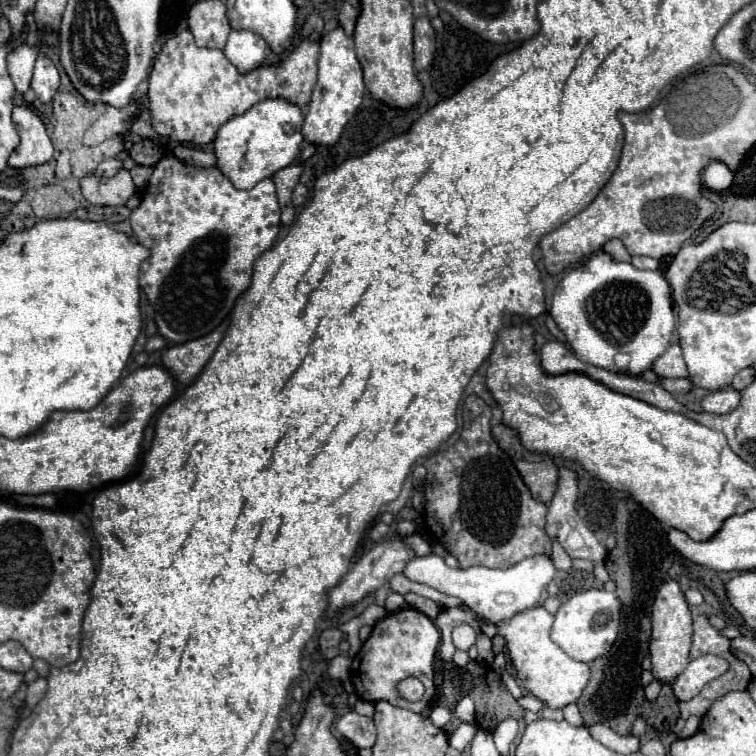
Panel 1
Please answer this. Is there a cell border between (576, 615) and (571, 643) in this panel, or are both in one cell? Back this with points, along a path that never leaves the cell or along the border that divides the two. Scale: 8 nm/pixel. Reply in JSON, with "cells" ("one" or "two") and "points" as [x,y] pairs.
{"cells":"one","points":[[569,629]]}

